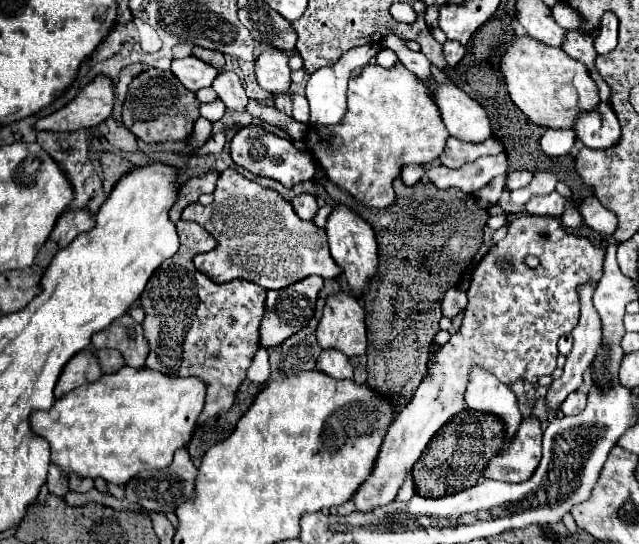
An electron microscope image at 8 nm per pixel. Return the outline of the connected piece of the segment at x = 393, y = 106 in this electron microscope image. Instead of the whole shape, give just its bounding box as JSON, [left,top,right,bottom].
[304,64,450,210]

